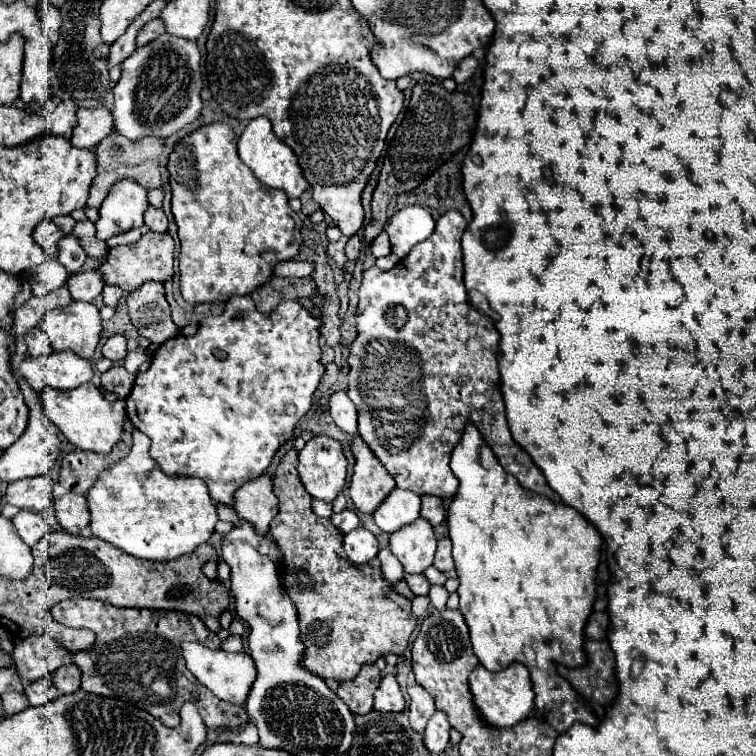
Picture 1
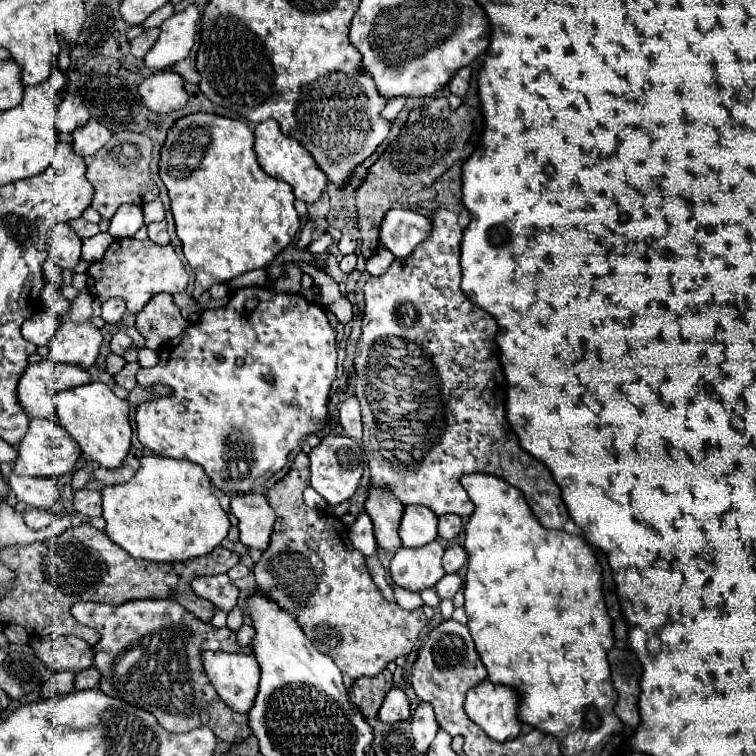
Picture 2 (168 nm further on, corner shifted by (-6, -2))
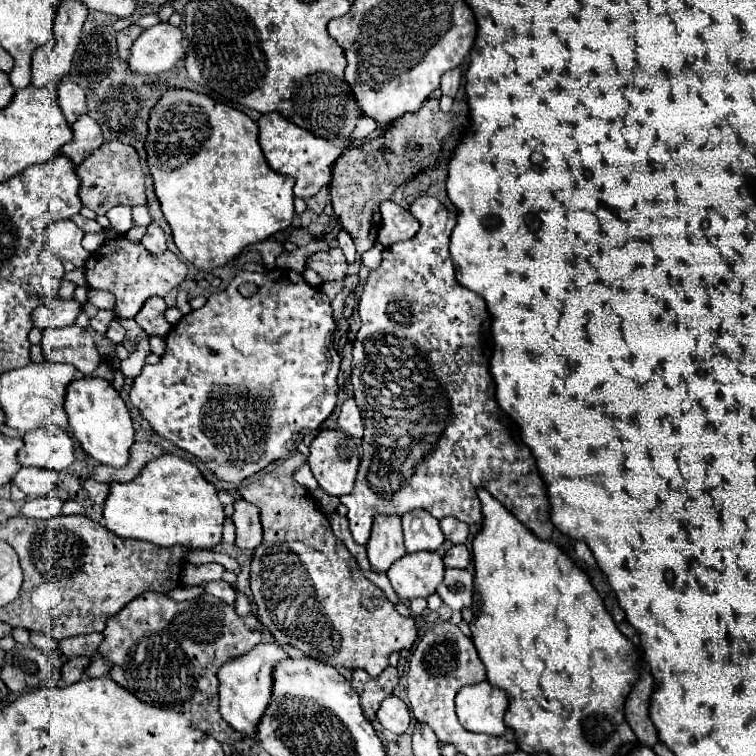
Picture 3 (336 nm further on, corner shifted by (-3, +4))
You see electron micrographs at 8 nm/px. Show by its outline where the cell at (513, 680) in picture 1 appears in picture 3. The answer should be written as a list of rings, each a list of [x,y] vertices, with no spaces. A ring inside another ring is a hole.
[[[487,681],[467,685],[459,689],[455,705],[457,705],[457,717],[467,731],[487,735],[505,733],[503,723],[503,715],[507,709],[505,691],[489,685]]]

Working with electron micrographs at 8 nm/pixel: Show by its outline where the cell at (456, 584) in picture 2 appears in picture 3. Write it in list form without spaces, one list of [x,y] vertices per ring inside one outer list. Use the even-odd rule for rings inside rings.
[[[445,569],[445,579],[437,587],[437,595],[453,611],[471,607],[471,603],[473,603],[473,573],[467,569]]]

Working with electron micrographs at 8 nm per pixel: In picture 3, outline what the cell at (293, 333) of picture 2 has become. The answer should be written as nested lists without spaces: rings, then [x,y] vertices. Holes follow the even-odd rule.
[[[271,269],[267,273],[239,271],[225,291],[213,293],[201,309],[191,311],[177,325],[173,325],[173,329],[165,337],[165,353],[163,353],[161,361],[157,365],[145,365],[143,371],[133,379],[131,393],[129,393],[131,405],[141,413],[141,417],[151,425],[151,429],[159,437],[171,441],[173,445],[189,451],[191,455],[195,455],[197,459],[207,463],[217,479],[227,481],[227,483],[241,483],[243,479],[259,473],[261,469],[265,469],[269,463],[273,463],[277,459],[285,459],[289,455],[289,449],[291,449],[293,439],[297,437],[297,433],[301,429],[319,429],[321,423],[335,409],[335,403],[337,403],[337,373],[339,373],[339,361],[341,361],[341,357],[337,355],[337,351],[333,347],[335,327],[337,325],[333,321],[333,309],[331,309],[329,297],[321,289],[307,285],[305,279],[301,277],[301,273],[287,271],[287,269]],[[245,281],[253,281],[259,287],[259,291],[253,297],[243,297],[237,291],[237,287]]]

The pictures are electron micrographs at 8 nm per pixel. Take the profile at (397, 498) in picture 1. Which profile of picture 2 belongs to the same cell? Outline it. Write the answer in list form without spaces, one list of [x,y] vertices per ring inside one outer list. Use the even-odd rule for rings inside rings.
[[[408,505],[400,523],[404,547],[424,547],[438,537],[438,517],[422,505]]]

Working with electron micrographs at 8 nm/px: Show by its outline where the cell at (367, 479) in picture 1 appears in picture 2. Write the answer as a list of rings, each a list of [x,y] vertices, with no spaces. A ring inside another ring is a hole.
[[[370,487],[366,511],[374,523],[374,537],[378,547],[388,553],[396,553],[402,547],[402,541],[398,537],[398,525],[404,507],[396,503],[396,499],[392,499],[392,495],[388,495],[386,491],[376,491]]]

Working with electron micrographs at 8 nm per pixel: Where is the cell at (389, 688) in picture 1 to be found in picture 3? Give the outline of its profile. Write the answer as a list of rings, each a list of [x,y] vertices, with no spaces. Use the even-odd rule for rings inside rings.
[[[387,697],[379,711],[377,711],[377,719],[379,723],[389,729],[391,733],[405,733],[409,729],[409,721],[411,721],[411,713],[409,713],[409,707],[399,699],[399,697]]]

